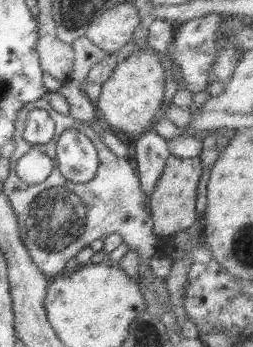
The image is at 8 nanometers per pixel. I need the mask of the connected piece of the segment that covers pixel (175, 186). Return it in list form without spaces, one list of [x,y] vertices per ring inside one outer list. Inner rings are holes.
[[[170,155],[166,159],[164,170],[161,177],[156,181],[154,190],[149,200],[150,213],[153,220],[153,233],[158,237],[166,237],[178,231],[190,228],[196,215],[196,190],[198,182],[202,176],[202,164],[199,157],[180,158]]]

